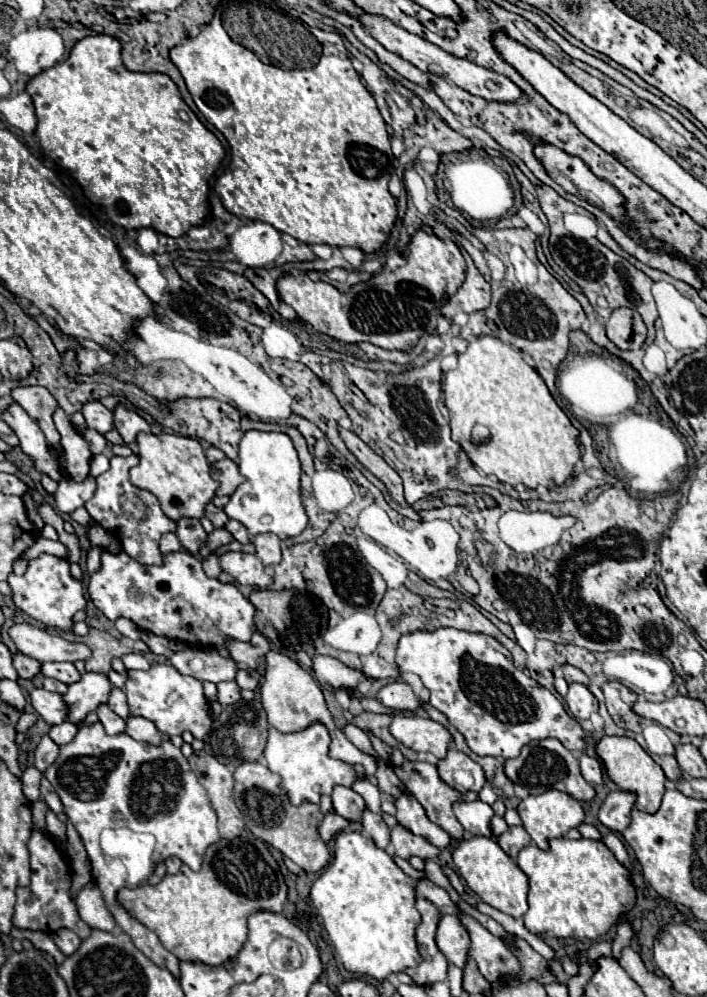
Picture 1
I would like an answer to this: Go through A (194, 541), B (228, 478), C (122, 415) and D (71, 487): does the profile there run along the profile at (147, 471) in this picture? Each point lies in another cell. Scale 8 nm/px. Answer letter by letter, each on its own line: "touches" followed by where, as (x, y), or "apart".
A: touches (188, 516)
B: touches (214, 479)
C: touches (141, 431)
D: apart

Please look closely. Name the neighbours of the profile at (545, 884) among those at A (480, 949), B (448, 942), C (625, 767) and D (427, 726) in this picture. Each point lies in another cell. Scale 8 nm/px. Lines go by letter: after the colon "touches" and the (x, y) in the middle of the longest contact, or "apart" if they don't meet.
A: apart
B: apart
C: apart
D: apart

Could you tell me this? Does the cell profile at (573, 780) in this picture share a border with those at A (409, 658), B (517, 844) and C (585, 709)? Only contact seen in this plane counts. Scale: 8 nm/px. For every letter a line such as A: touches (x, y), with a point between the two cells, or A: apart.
A: touches (541, 740)
B: apart
C: apart

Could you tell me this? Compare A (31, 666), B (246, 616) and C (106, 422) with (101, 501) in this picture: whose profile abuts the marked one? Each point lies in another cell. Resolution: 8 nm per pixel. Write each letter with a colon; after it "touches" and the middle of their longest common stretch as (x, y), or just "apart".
A: apart
B: touches (141, 562)
C: apart

